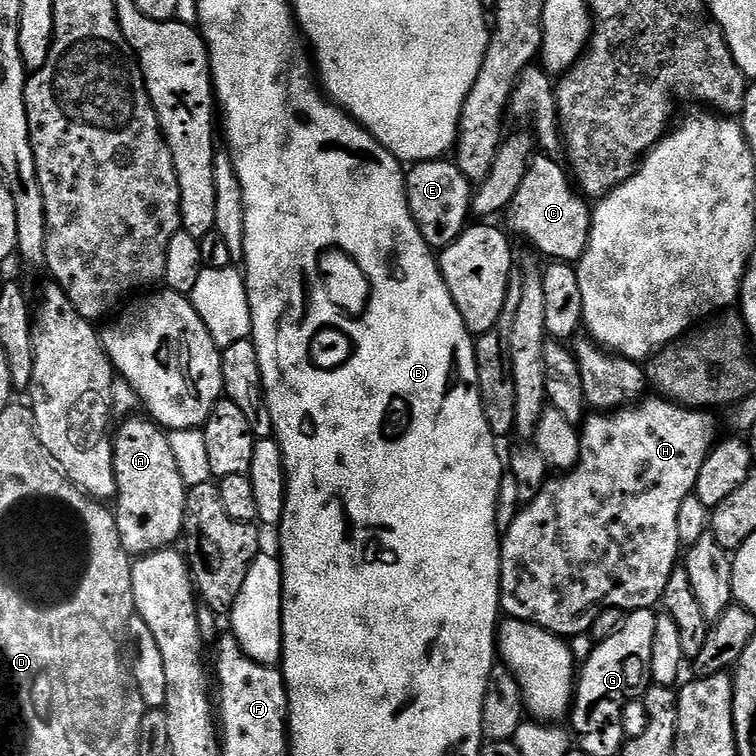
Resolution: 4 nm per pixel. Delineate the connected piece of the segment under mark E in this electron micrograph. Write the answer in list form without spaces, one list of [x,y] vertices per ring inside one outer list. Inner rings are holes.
[[[441,158],[413,163],[407,169],[404,185],[412,217],[422,234],[422,238],[426,238],[426,242],[433,250],[449,248],[464,233],[465,228],[469,227],[470,219],[468,220],[468,216],[470,217],[472,212],[473,181],[468,180],[466,174],[462,174],[462,170],[451,159]]]

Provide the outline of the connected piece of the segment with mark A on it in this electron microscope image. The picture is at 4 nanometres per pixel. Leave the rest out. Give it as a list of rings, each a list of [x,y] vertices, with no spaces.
[[[127,417],[115,432],[112,454],[116,525],[122,546],[133,558],[171,549],[176,544],[175,540],[183,537],[187,491],[165,429],[149,417],[138,417]]]

